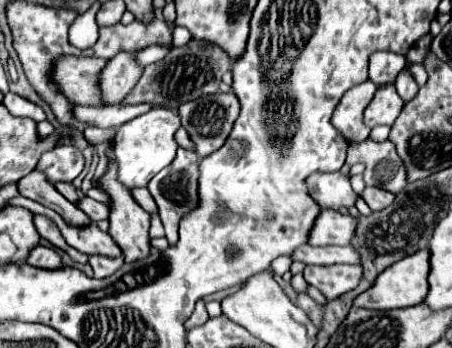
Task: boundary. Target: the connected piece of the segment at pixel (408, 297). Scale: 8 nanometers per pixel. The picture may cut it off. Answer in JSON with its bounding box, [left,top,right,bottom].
[355,248,429,310]

